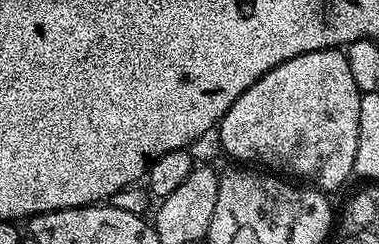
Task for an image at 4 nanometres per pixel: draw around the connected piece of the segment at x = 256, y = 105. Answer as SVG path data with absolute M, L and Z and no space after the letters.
M324 48L318 52L299 54L263 74L263 78L259 78L246 92L239 94L239 98L235 98L231 110L227 110L219 125L221 151L226 157L234 156L237 159L234 161L237 162L262 160L266 169L312 182L322 192L333 194L333 191L343 187L345 179L349 175L352 177L355 172L362 95L352 77L351 66L348 65L344 51Z

